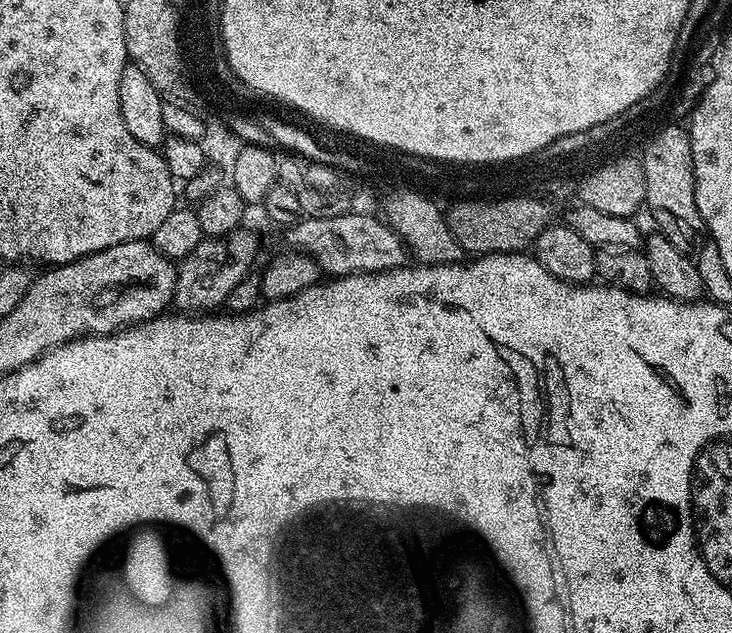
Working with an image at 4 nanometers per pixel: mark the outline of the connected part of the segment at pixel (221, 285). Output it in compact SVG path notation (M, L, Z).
M246 228L236 229L228 236L207 237L201 240L198 246L191 251L190 255L182 259L177 267L173 305L178 306L177 309L186 314L198 314L219 309L222 305L225 305L232 289L251 273L253 269L251 263L255 260L257 252L258 240L252 233L246 231Z

